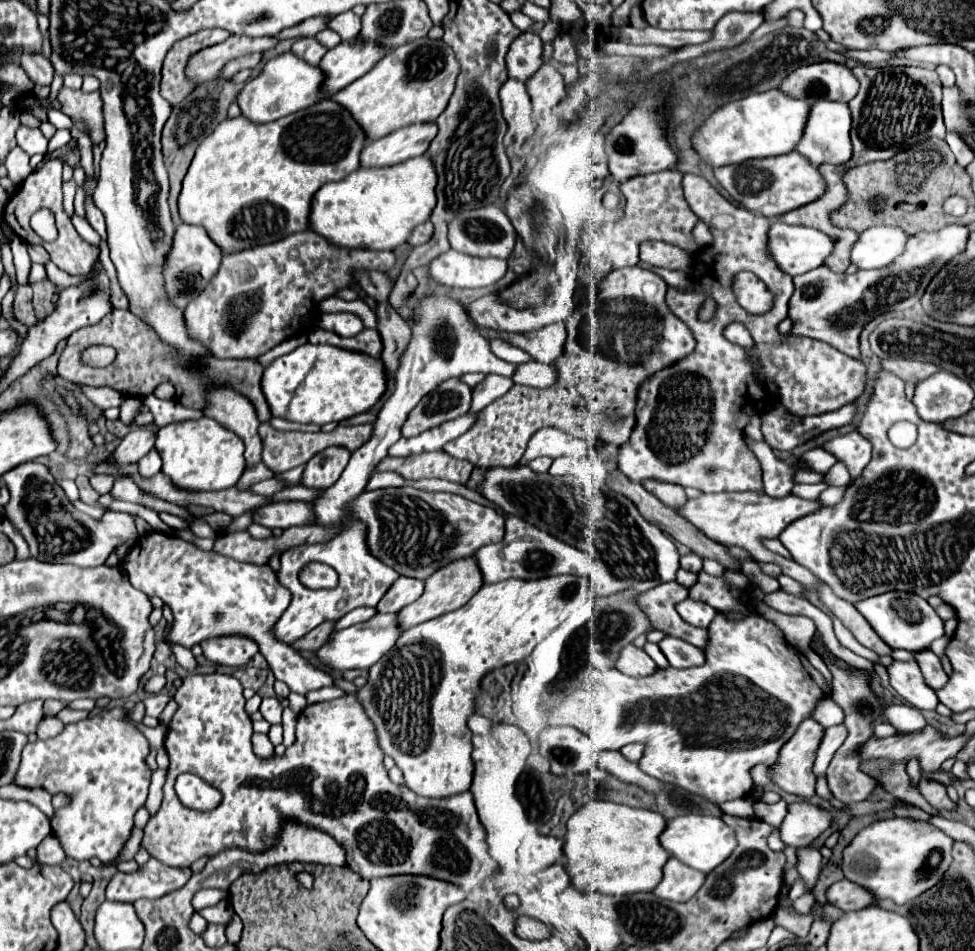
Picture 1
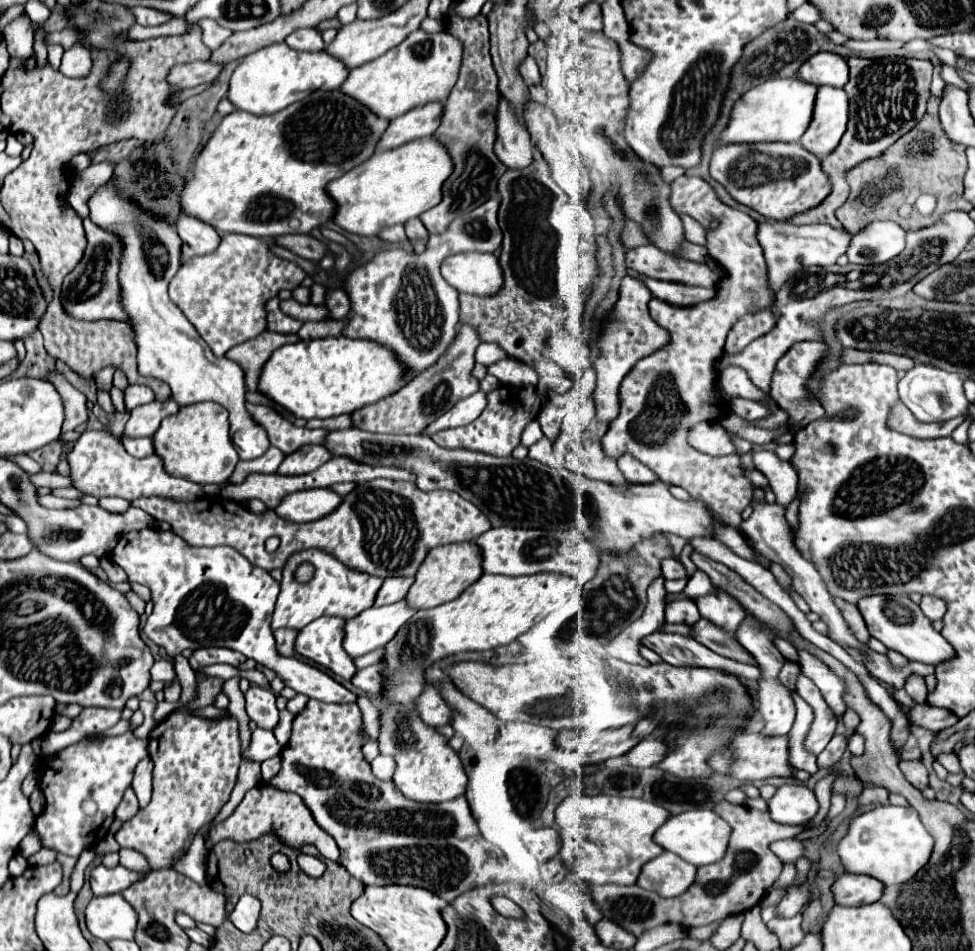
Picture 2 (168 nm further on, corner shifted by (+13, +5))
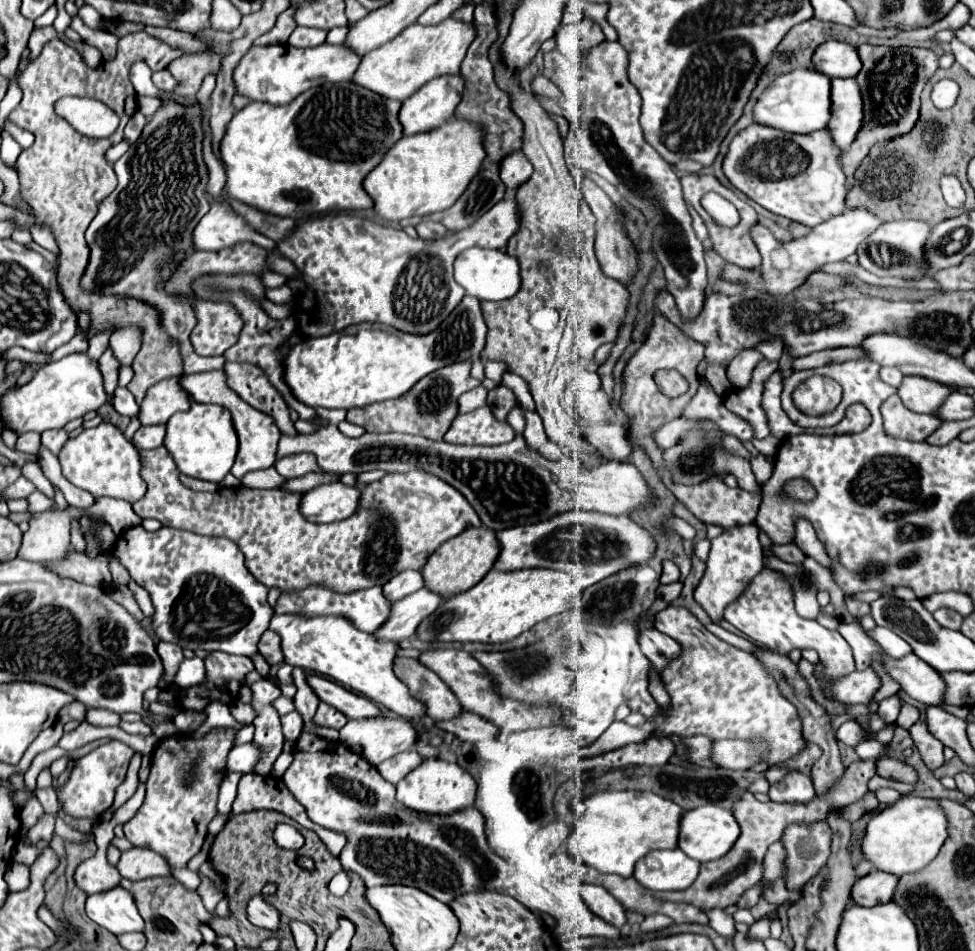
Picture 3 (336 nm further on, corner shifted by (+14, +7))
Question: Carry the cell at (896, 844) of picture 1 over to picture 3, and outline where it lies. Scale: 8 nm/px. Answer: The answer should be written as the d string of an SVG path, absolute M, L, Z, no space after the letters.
M914 795L900 797L894 805L884 807L876 813L866 827L866 835L860 843L860 851L878 871L890 875L904 875L924 869L936 855L940 845L946 841L946 817L934 799L922 799Z

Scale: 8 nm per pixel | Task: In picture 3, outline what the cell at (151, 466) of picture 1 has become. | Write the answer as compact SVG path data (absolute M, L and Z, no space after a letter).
M150 425L150 427L140 427L134 437L132 437L132 445L136 449L156 449L160 447L164 441L164 425Z

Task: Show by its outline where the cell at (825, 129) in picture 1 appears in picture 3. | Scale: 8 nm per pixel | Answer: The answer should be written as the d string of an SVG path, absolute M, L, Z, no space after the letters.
M854 79L832 81L832 115L826 125L836 147L846 149L860 129L860 89Z

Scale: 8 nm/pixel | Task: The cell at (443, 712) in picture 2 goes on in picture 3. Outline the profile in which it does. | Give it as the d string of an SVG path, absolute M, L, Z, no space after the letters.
M274 615L270 621L270 629L282 637L284 661L292 667L302 667L306 671L316 671L330 679L336 679L340 681L340 685L354 689L376 703L382 703L400 717L420 719L426 715L424 701L412 697L408 693L408 687L398 681L392 671L392 661L398 649L396 643L376 641L372 639L372 635L358 631L348 619L334 615L312 619Z

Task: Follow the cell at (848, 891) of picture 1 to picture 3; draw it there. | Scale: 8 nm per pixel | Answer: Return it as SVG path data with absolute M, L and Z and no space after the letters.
M872 871L854 883L850 901L856 905L862 905L862 907L874 907L880 903L888 903L892 899L896 881L898 879L888 873Z

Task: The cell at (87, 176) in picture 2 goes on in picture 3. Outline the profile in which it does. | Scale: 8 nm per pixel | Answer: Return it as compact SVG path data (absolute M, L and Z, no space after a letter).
M134 113L134 115L132 115L132 119L128 121L126 129L124 129L124 141L134 143L134 141L140 137L140 133L142 133L144 125L146 125L146 117L144 117L142 113Z

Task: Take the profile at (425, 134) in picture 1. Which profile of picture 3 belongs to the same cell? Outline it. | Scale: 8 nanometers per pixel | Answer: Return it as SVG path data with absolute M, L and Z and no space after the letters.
M438 77L416 91L400 109L402 135L426 133L442 127L462 99L462 77Z

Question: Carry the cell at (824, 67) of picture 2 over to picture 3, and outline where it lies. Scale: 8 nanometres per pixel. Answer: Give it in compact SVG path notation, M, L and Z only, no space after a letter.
M826 41L812 55L812 65L816 71L824 73L830 79L836 77L856 77L860 71L860 57L856 47L842 41Z

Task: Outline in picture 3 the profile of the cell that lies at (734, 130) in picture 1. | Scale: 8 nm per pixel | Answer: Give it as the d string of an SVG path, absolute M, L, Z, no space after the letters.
M798 69L776 77L754 107L754 123L786 133L812 133L824 129L830 117L830 79L814 69Z

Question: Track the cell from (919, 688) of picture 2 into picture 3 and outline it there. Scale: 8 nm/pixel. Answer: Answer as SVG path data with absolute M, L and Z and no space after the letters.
M896 693L896 695L892 695L892 697L888 697L888 699L884 699L884 701L880 703L878 713L880 713L880 717L882 717L886 723L892 723L892 721L898 719L900 709L902 709L902 699L900 699L900 695Z

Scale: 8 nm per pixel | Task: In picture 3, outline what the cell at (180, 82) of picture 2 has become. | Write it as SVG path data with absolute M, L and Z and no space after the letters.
M162 69L162 71L156 71L152 75L152 81L156 83L158 89L164 89L164 91L172 91L174 87L178 87L178 81L172 77L172 73L168 69Z

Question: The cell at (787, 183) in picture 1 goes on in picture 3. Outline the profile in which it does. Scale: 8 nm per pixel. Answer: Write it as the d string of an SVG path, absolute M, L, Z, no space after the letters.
M752 123L728 145L722 171L738 191L770 213L814 227L846 209L846 179L838 155L840 149L832 145L826 129L808 135L792 135Z

